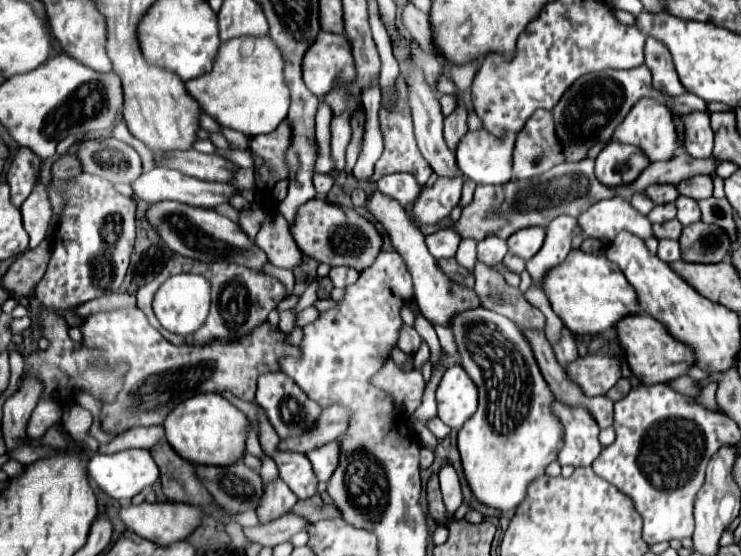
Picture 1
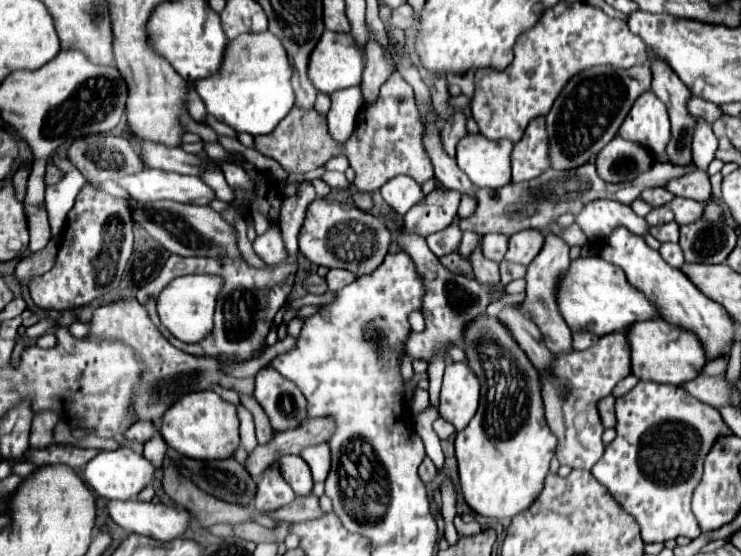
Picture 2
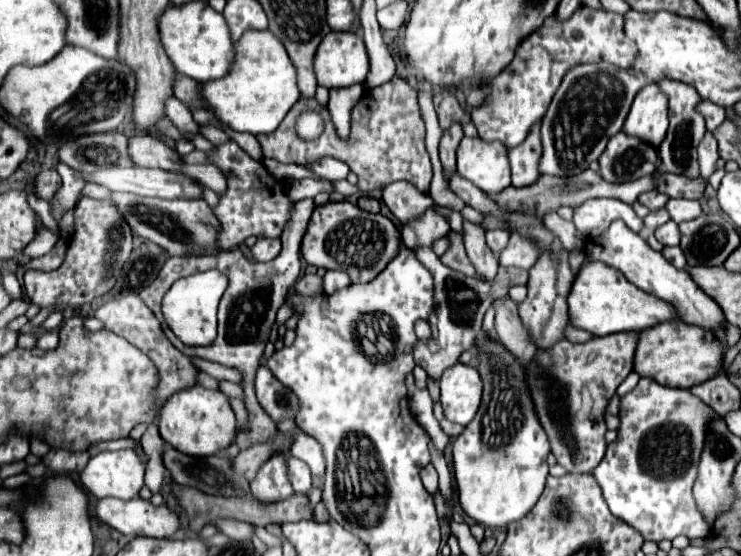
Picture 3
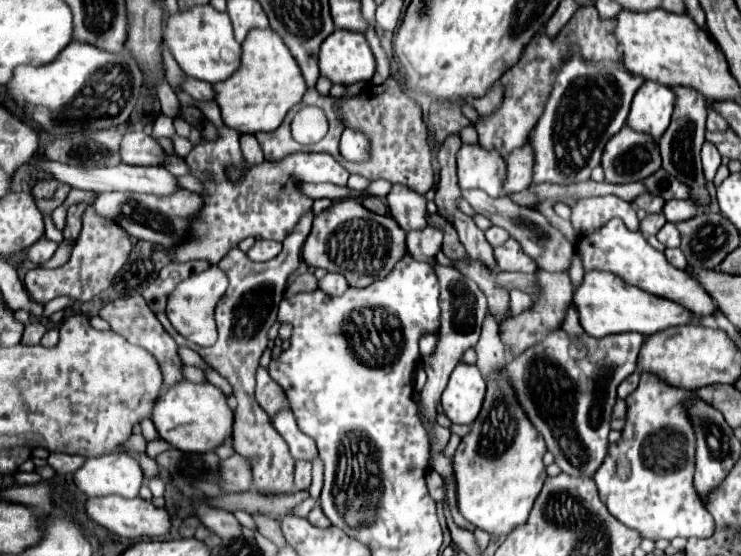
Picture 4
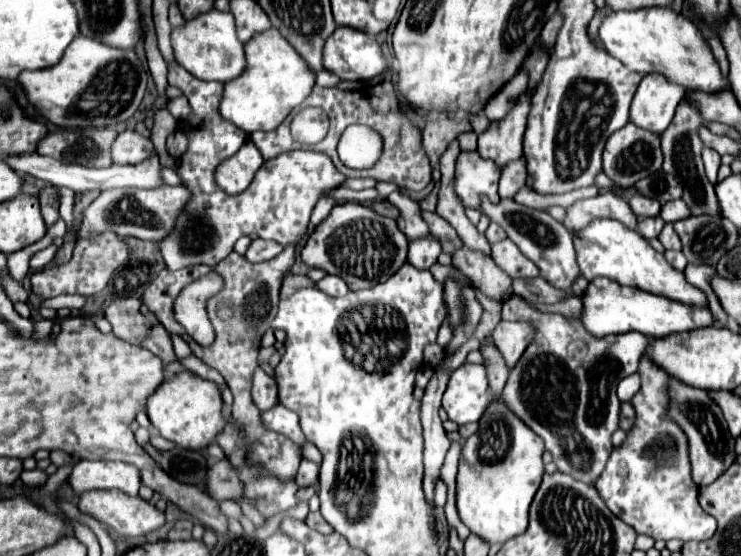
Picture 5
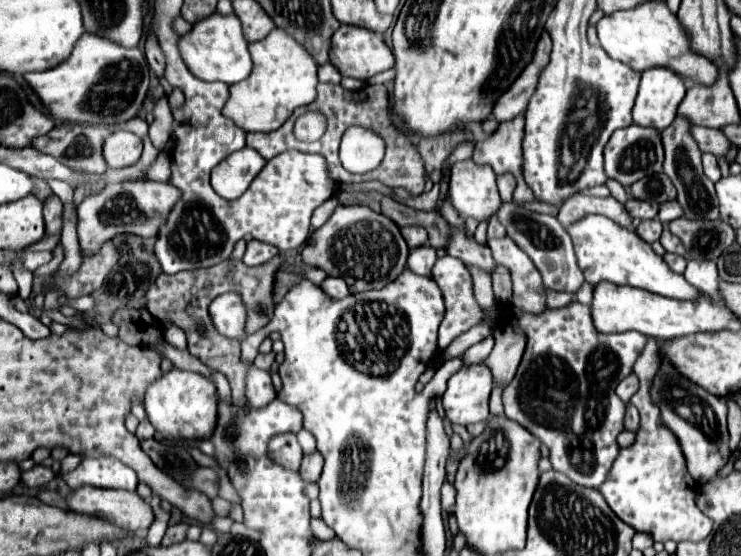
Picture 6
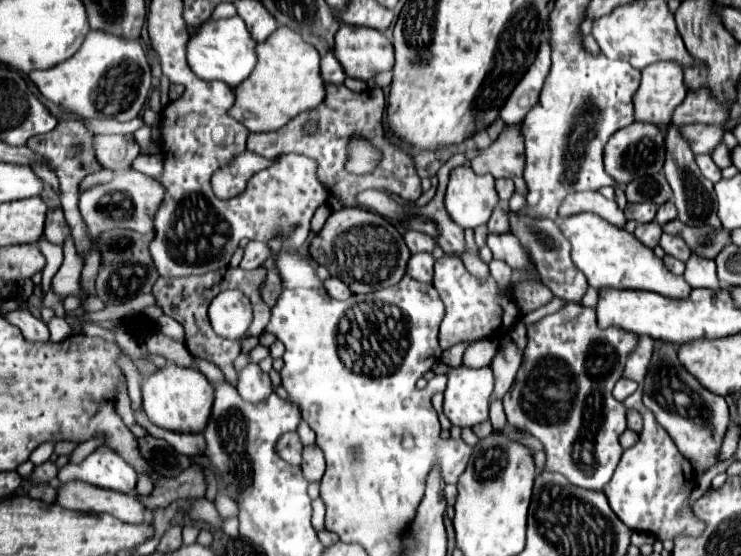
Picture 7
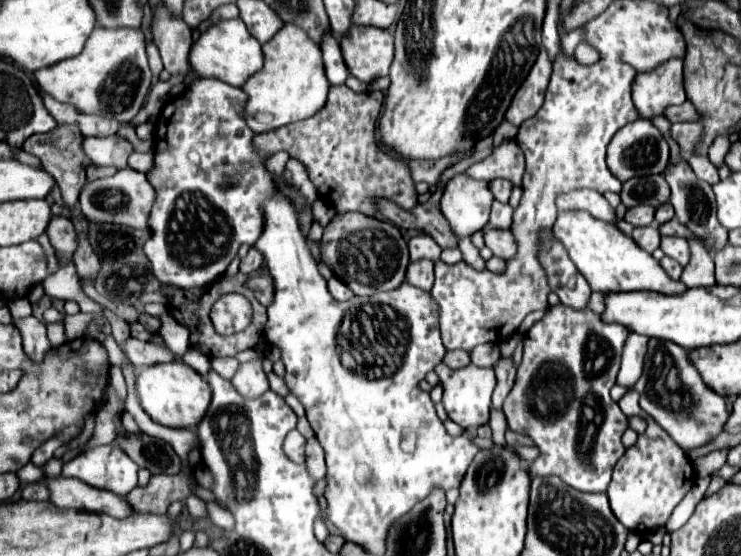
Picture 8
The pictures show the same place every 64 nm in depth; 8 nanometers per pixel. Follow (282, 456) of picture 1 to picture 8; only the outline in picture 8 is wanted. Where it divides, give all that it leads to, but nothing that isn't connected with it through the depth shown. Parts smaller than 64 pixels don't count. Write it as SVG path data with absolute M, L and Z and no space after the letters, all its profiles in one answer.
M310 438L306 444L306 466L314 480L320 480L326 476L326 462L324 462L324 450L316 438Z

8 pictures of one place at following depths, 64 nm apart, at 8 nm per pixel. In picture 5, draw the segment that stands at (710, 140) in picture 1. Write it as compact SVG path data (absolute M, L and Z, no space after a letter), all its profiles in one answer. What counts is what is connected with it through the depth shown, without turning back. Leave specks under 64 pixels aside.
M704 148L702 150L702 160L704 160L704 168L706 168L706 176L712 184L716 184L716 174L718 174L718 168L720 168L720 154L710 150L710 148Z

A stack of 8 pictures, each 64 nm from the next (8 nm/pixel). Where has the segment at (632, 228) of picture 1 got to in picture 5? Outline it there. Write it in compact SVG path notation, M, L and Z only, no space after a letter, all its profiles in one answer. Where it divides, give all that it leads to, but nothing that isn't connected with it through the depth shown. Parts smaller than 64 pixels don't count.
M612 192L574 202L572 206L566 208L566 216L564 216L562 224L574 232L574 230L582 230L594 218L614 218L614 220L622 222L626 228L636 228L636 224L638 224L628 202Z

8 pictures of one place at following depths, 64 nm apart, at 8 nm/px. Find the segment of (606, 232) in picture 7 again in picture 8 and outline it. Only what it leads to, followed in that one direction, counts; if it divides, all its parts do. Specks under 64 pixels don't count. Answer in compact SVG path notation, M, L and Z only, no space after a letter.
M572 210L558 212L554 224L554 236L568 250L570 260L576 264L578 272L588 280L594 292L634 292L634 290L654 290L660 294L682 294L686 286L678 280L670 280L660 264L636 246L632 238L622 234L614 224L594 218L588 212Z

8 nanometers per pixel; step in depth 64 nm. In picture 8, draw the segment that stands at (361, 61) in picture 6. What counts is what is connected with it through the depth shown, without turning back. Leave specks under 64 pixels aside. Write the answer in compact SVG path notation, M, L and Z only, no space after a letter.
M354 24L340 46L350 74L358 80L370 84L380 76L388 76L394 58L394 36L388 30Z

